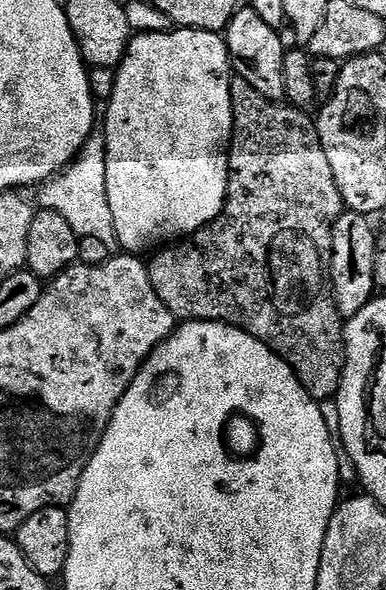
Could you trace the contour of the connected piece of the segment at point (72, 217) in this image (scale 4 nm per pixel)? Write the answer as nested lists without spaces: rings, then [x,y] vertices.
[[[103,130],[92,132],[83,149],[62,172],[50,180],[43,181],[39,192],[38,207],[44,212],[56,212],[69,222],[69,227],[80,237],[97,238],[112,250],[119,248],[117,226],[113,226],[113,210],[109,210],[109,190],[105,182],[107,169],[107,133]]]

